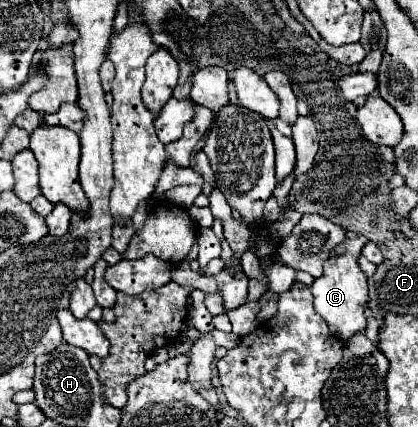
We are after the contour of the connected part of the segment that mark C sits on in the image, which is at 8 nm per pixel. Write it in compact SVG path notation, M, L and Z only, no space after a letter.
M348 231L346 241L340 243L324 263L324 275L316 279L310 287L314 295L314 309L326 319L328 327L340 341L348 341L352 335L364 331L366 327L366 305L368 305L368 281L362 273L358 259L362 247L366 245L366 237Z

